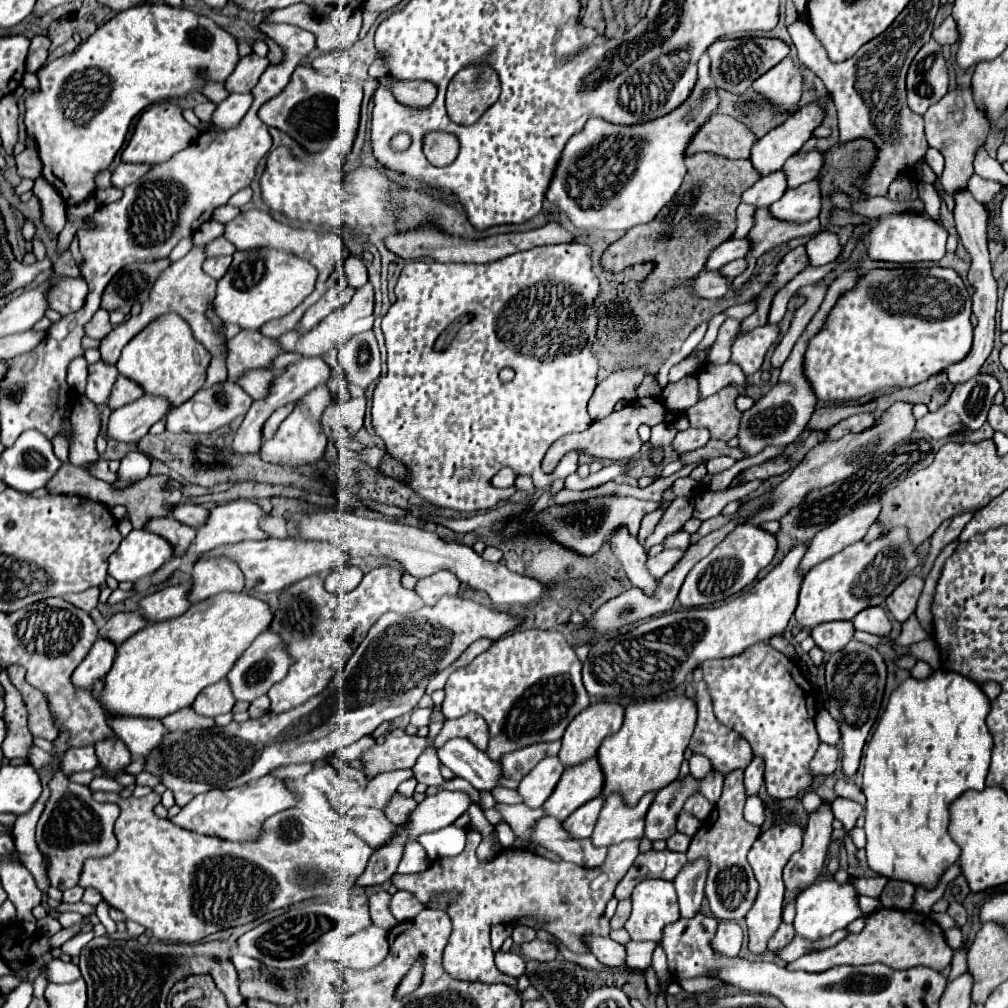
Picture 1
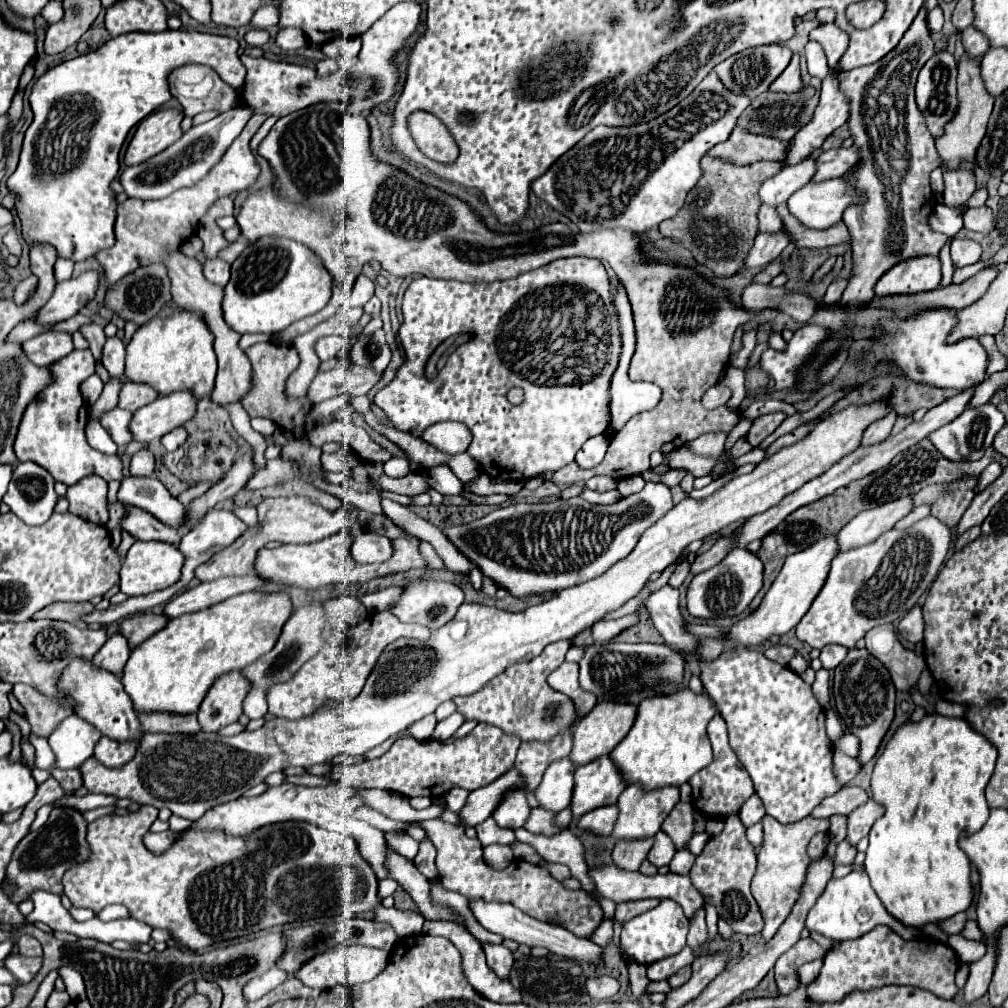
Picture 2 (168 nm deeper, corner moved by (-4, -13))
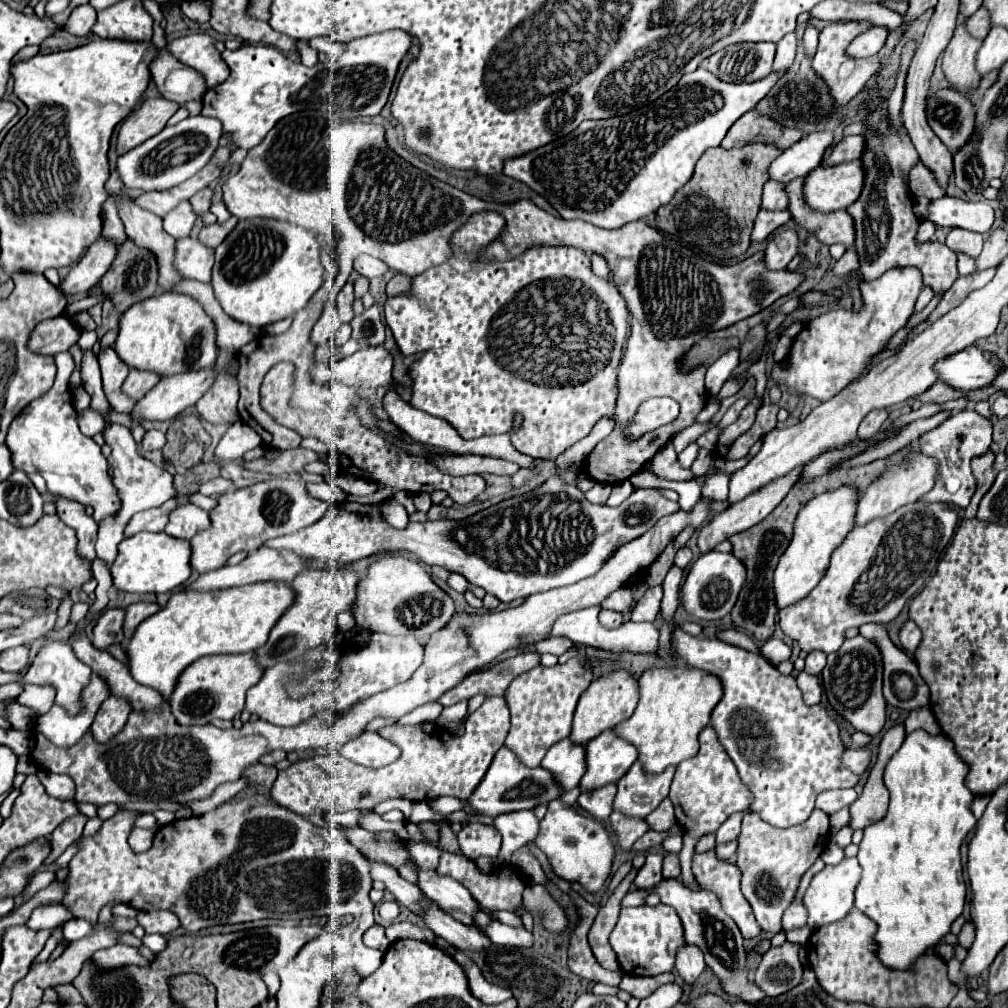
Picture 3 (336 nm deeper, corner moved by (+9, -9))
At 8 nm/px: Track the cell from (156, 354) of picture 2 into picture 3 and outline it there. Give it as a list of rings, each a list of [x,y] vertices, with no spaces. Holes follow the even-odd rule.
[[[165,292],[133,304],[121,316],[119,336],[113,348],[129,368],[157,372],[159,376],[211,368],[217,354],[215,326],[197,300],[179,292]]]

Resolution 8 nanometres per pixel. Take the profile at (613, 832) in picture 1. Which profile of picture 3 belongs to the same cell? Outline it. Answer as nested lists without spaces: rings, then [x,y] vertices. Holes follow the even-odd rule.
[[[635,762],[629,772],[617,782],[613,810],[633,818],[645,818],[661,804],[663,798],[667,798],[673,774],[675,768],[667,768],[661,774],[645,774],[641,770],[641,764]]]

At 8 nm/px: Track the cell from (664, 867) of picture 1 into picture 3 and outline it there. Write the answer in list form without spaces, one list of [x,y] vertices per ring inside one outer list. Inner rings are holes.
[[[665,878],[659,884],[655,884],[651,890],[661,898],[663,904],[669,904],[677,910],[683,922],[685,940],[703,950],[707,966],[723,980],[723,986],[729,994],[739,996],[741,1000],[747,1000],[747,1002],[759,1002],[765,998],[765,994],[755,984],[747,982],[747,974],[745,974],[747,952],[743,948],[743,936],[737,924],[721,910],[721,904],[715,894],[705,890],[691,892],[681,880],[665,880]]]

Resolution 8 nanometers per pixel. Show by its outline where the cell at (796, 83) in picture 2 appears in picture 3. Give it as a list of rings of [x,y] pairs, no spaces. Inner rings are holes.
[[[787,34],[777,44],[773,72],[785,72],[785,70],[789,70],[791,64],[793,64],[793,60],[795,60],[795,50],[797,50],[797,38],[795,38],[795,34]]]

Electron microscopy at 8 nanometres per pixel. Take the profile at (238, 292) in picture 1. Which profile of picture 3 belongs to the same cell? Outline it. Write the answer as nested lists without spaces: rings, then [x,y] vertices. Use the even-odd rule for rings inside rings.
[[[241,220],[215,250],[211,286],[227,316],[263,328],[307,306],[323,284],[323,266],[319,260],[319,242],[315,234],[279,220]]]

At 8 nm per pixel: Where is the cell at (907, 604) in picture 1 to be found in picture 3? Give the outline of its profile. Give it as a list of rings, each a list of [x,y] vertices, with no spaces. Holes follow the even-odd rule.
[[[907,620],[903,622],[903,626],[899,628],[899,640],[901,640],[901,646],[905,652],[913,654],[919,640],[921,640],[921,630],[917,628],[917,624],[913,620]]]

